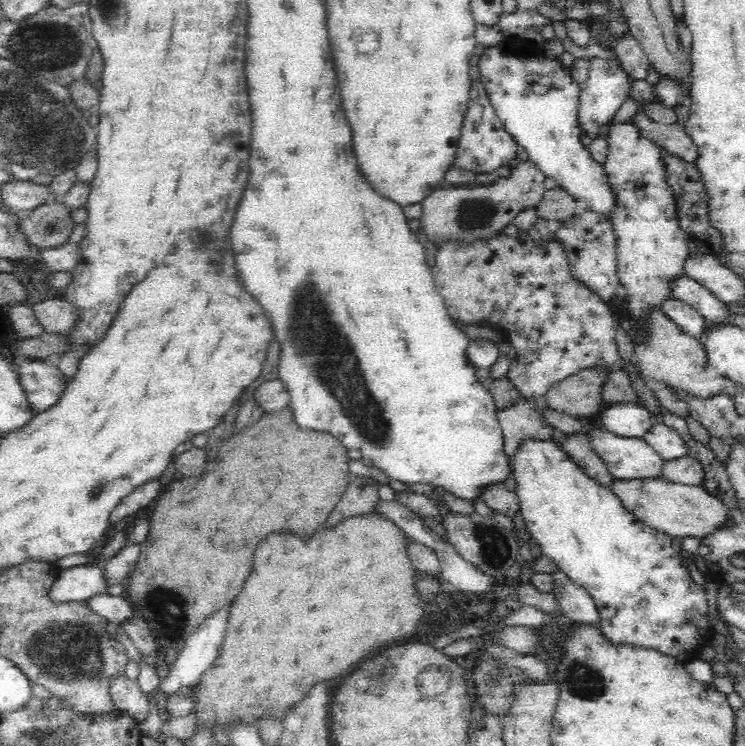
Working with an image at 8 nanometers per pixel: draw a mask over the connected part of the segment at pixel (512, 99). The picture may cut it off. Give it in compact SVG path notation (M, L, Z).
M521 37L504 38L496 46L484 49L477 66L487 97L495 108L504 130L526 150L528 160L532 161L544 176L554 178L558 188L570 193L581 207L608 217L613 216L613 210L617 209L617 194L613 191L609 175L605 173L603 164L592 158L589 147L584 149L580 142L582 130L578 122L578 107L582 87L572 79L569 69L558 59L548 58L542 46Z

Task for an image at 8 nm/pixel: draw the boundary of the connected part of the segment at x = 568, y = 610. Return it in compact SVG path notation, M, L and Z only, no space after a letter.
M562 571L553 574L553 584L551 594L561 608L559 613L576 624L598 626L600 615L587 590L572 582Z

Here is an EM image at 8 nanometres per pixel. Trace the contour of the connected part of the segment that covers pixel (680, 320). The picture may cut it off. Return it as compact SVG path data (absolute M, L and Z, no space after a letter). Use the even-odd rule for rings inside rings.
M670 298L661 310L676 323L684 334L700 339L708 326L702 314L680 300Z

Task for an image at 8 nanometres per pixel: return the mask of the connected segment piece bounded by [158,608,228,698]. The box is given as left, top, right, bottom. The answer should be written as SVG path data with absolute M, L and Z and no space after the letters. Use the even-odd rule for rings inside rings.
M224 608L224 610L218 610L218 612L210 614L194 632L190 632L190 636L185 639L184 646L180 648L176 658L171 660L169 673L160 682L158 693L163 693L168 698L184 686L196 686L201 676L209 668L212 668L220 654L224 636L226 636L226 624L228 624L228 610Z

